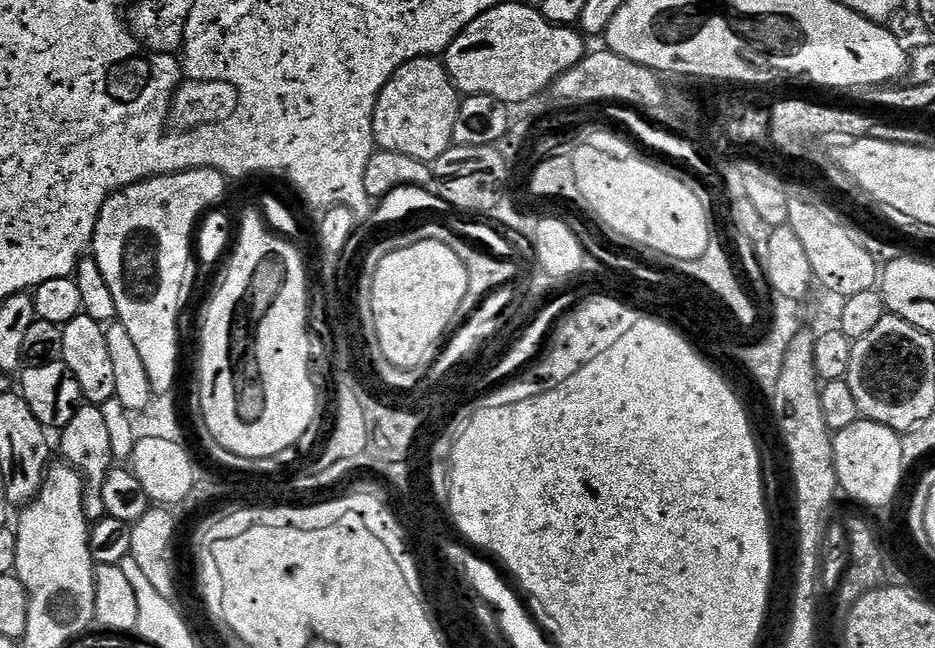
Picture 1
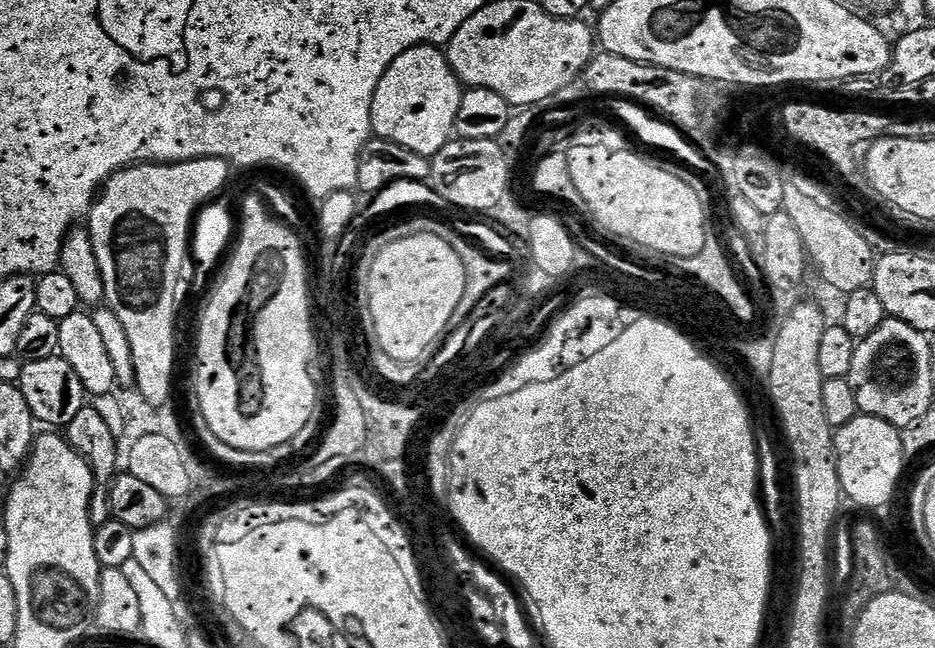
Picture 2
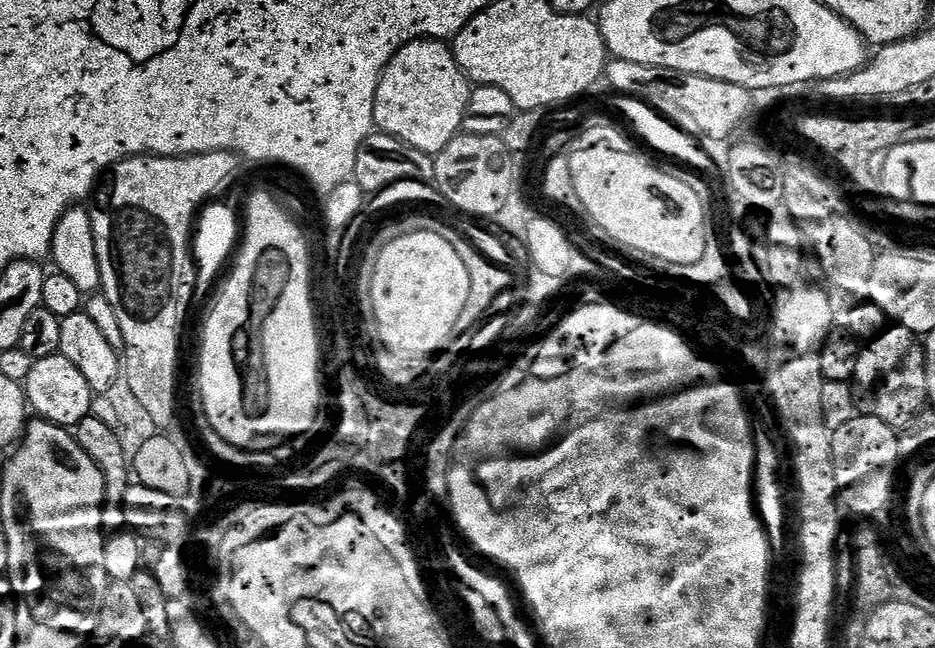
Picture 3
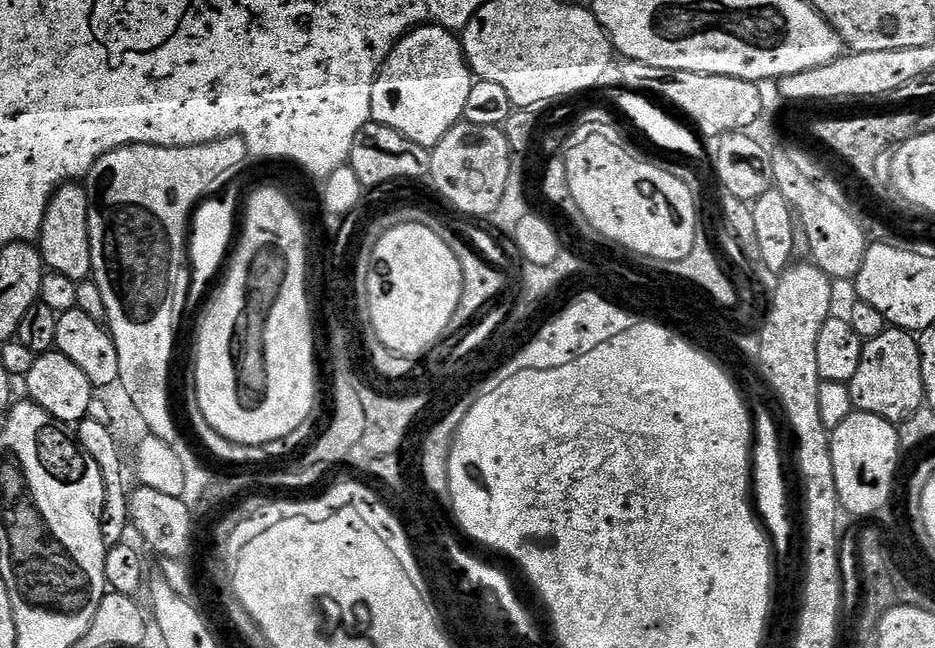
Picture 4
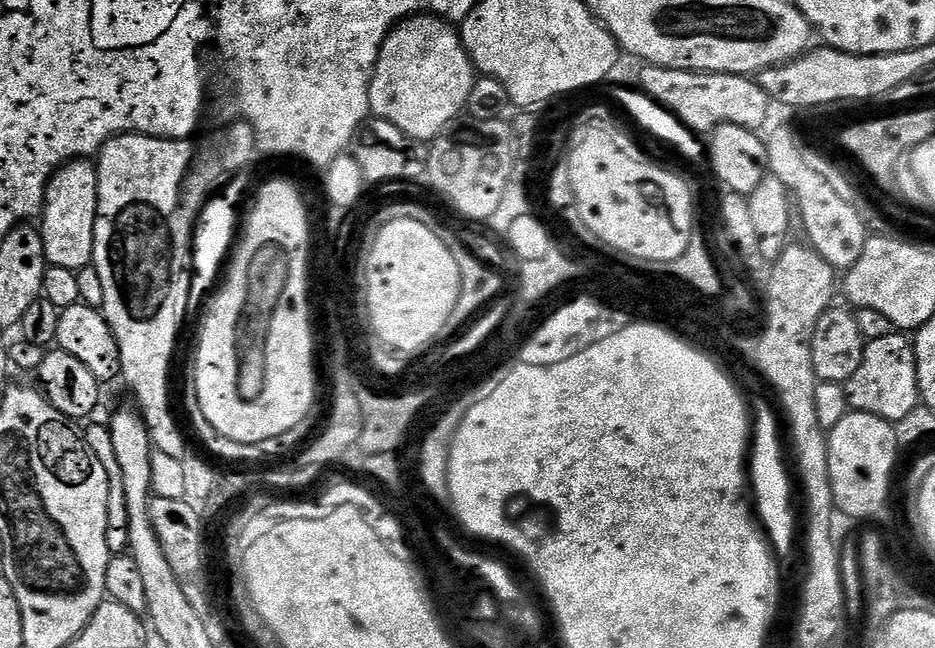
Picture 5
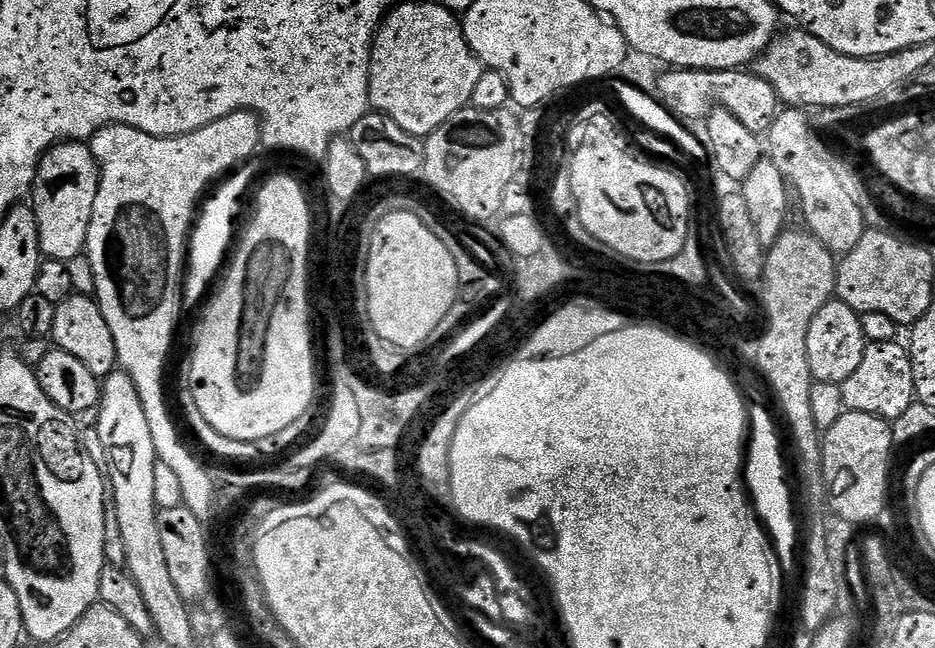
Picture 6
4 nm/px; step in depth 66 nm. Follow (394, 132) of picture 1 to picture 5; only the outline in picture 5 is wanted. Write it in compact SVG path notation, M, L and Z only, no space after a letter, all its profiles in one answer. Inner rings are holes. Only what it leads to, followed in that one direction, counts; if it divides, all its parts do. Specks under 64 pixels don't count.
M417 14L400 21L380 47L376 69L372 72L372 85L368 88L368 107L371 115L385 120L410 138L431 142L467 109L470 90L478 73L468 57L459 31L451 23L431 14Z

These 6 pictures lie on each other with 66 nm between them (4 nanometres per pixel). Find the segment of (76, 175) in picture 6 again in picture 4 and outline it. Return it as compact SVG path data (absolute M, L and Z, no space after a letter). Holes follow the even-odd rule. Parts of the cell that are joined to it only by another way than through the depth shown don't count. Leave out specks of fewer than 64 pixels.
M69 182L56 189L48 203L46 218L42 222L38 241L45 269L58 274L66 274L66 278L77 282L87 280L92 276L92 247L88 221L90 192L89 189L87 192L84 186L80 182Z

